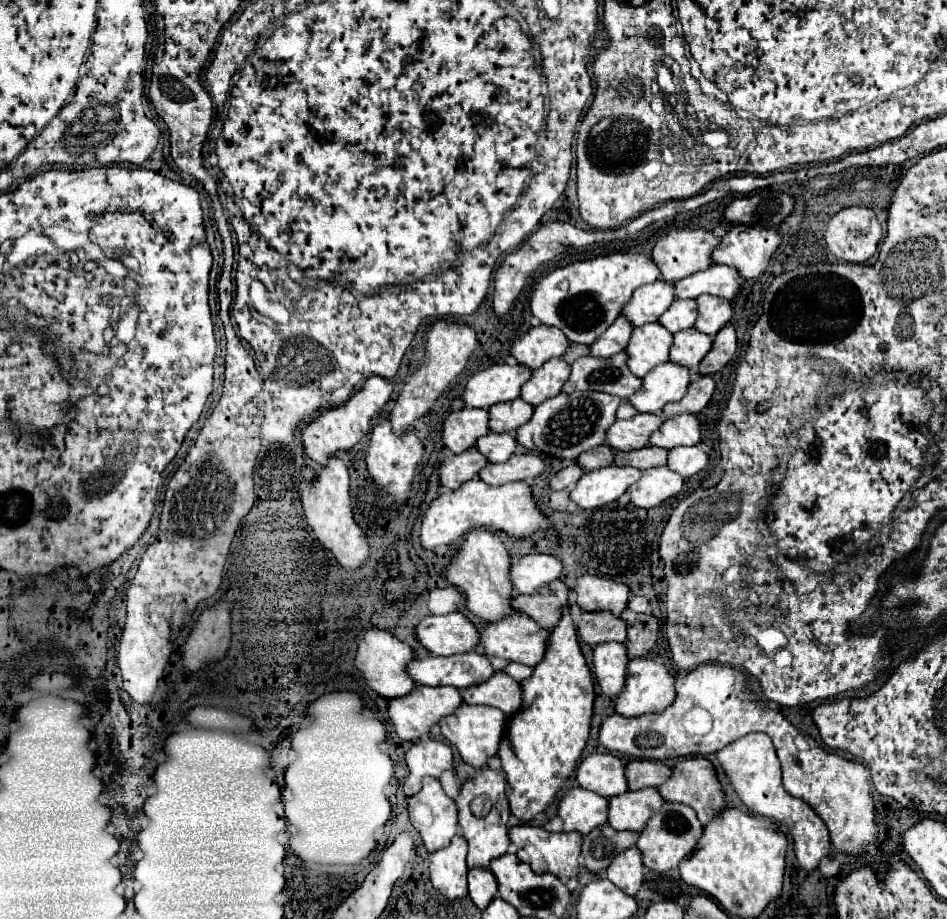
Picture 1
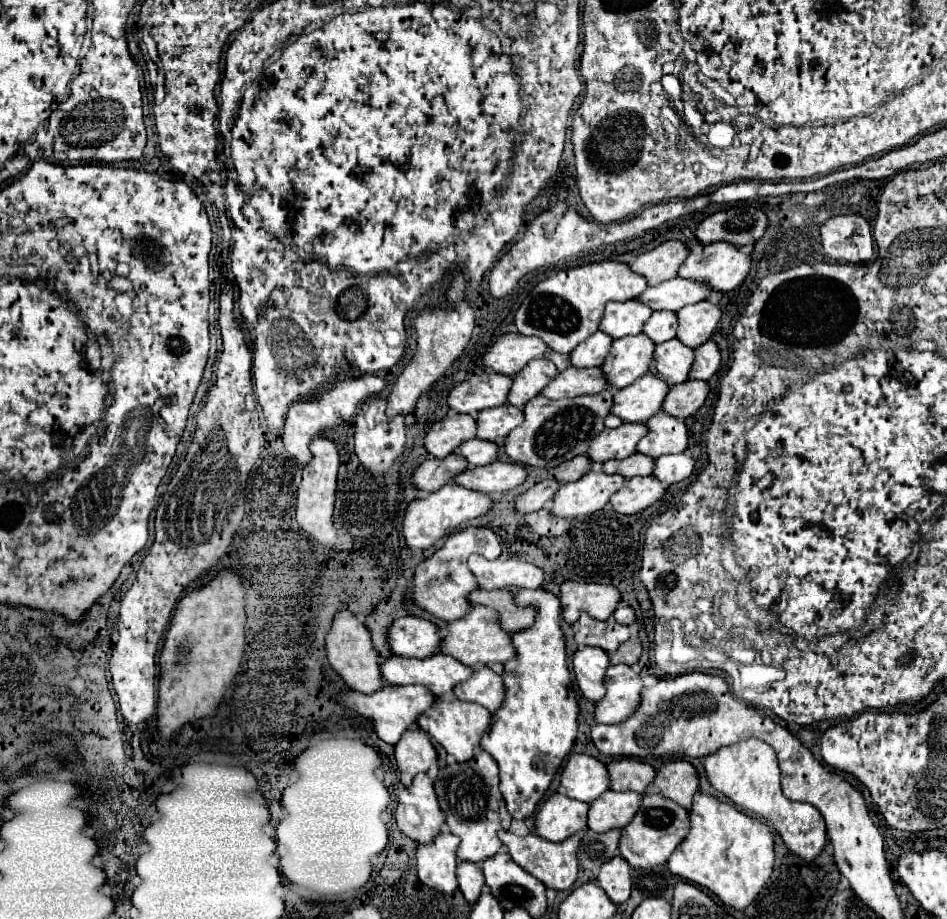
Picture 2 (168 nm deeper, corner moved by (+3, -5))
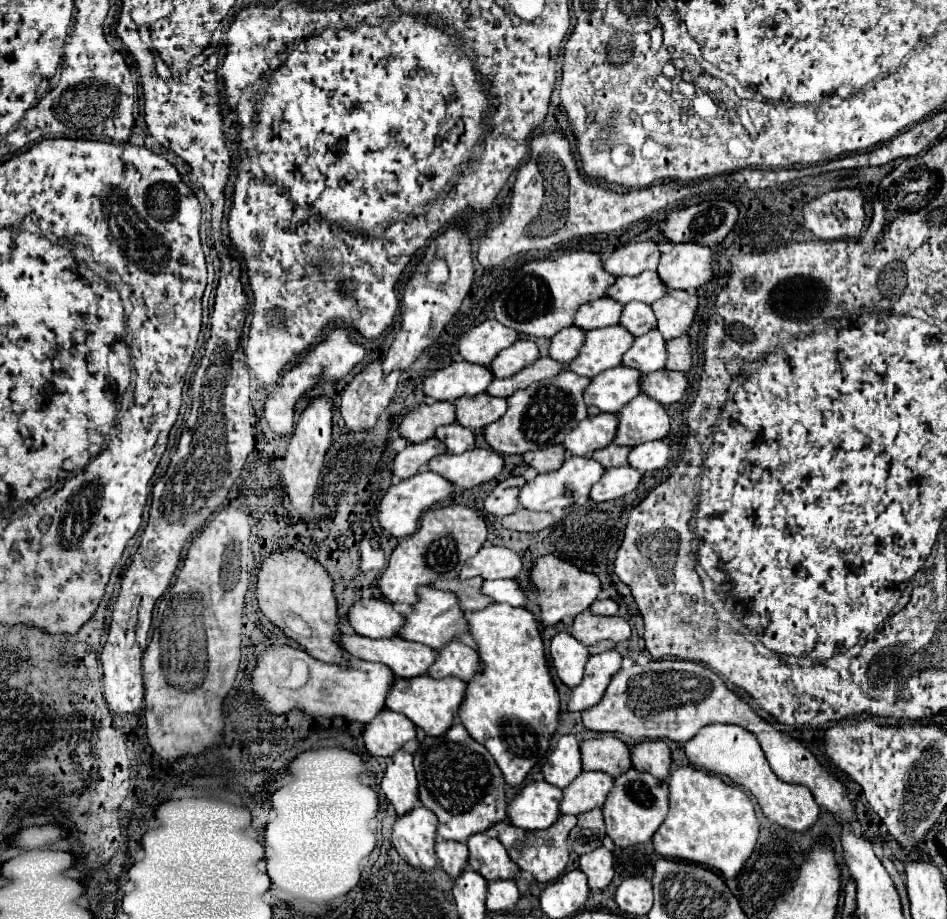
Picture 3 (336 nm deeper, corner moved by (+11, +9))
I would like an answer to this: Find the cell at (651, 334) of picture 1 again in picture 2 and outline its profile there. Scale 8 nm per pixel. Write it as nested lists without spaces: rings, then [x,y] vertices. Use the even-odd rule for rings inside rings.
[[[644,334],[624,336],[612,342],[612,348],[600,366],[610,388],[626,388],[636,378],[644,376],[652,362],[654,342],[648,342]]]

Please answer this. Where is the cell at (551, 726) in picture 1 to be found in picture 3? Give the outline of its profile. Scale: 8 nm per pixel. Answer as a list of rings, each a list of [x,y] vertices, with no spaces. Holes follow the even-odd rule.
[[[490,604],[490,606],[486,606],[484,610],[468,612],[466,618],[468,618],[468,624],[470,624],[470,634],[472,634],[474,640],[478,642],[478,654],[480,654],[480,668],[482,668],[482,670],[480,670],[480,674],[474,676],[472,682],[468,682],[468,694],[466,694],[466,698],[464,698],[462,706],[460,706],[458,716],[460,716],[462,724],[466,726],[468,734],[470,734],[476,742],[480,742],[480,744],[494,756],[498,768],[500,768],[502,774],[504,774],[506,784],[508,784],[508,786],[520,786],[520,784],[526,780],[528,772],[546,756],[546,752],[548,752],[548,748],[550,748],[550,740],[552,740],[552,736],[554,736],[554,732],[556,732],[556,728],[558,728],[558,714],[560,714],[560,696],[558,696],[558,692],[556,692],[556,686],[554,686],[554,680],[552,680],[552,674],[550,674],[550,666],[548,666],[548,660],[546,660],[546,654],[544,654],[544,642],[542,642],[540,630],[538,630],[538,622],[536,622],[536,616],[534,616],[530,610],[526,610],[526,608],[522,608],[522,606],[514,608],[514,606],[510,606],[510,604]]]

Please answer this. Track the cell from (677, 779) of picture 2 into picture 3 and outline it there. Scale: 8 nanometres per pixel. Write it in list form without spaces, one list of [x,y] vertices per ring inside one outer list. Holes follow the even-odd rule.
[[[662,740],[640,742],[630,752],[632,752],[632,766],[640,772],[650,772],[658,780],[666,780],[674,770],[670,748]]]

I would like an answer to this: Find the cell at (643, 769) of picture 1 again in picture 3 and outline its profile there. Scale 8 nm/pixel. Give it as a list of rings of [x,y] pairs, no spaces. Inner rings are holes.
[[[600,736],[594,740],[584,740],[580,744],[582,768],[600,770],[610,776],[620,776],[632,766],[630,748],[616,736]]]

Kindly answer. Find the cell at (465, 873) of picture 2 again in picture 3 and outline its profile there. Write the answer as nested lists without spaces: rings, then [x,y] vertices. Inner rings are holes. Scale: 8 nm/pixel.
[[[438,840],[436,842],[436,856],[440,866],[454,878],[464,872],[468,866],[468,846],[462,842],[448,842],[448,840]]]

